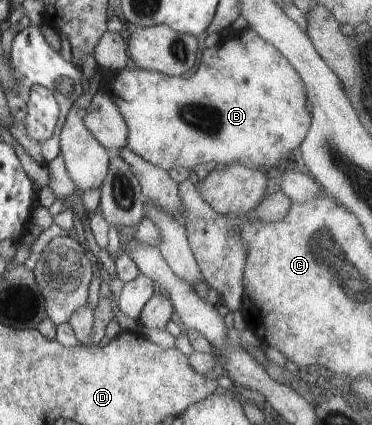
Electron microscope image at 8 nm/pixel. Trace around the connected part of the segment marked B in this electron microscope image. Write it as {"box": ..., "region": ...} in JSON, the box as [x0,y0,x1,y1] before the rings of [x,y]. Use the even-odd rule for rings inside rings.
{"box":[99,26,310,175],"region":[[[248,26],[235,32],[227,40],[217,41],[209,48],[204,48],[200,57],[199,65],[192,77],[183,79],[181,77],[168,77],[155,71],[144,71],[135,68],[135,70],[121,70],[109,72],[99,69],[101,72],[101,86],[99,91],[107,94],[113,101],[113,104],[120,110],[123,120],[127,127],[127,140],[125,148],[140,156],[143,160],[151,163],[153,166],[162,168],[170,173],[178,173],[180,170],[191,169],[195,164],[214,164],[221,162],[224,165],[231,165],[232,162],[249,166],[250,168],[259,168],[265,173],[272,175],[273,172],[285,165],[289,165],[291,151],[298,148],[303,142],[310,125],[310,112],[305,109],[306,90],[301,77],[295,72],[295,69],[287,62],[287,59],[266,40],[263,40],[255,31]]]}

